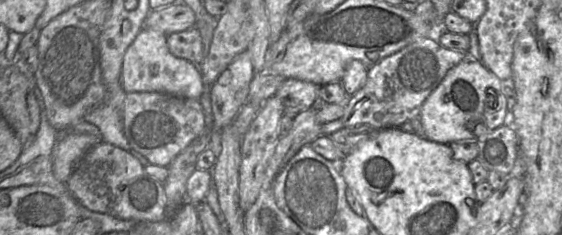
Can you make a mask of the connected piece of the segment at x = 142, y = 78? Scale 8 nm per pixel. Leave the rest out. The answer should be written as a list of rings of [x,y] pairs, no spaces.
[[[144,27],[137,35],[135,41],[125,52],[121,70],[120,84],[126,93],[158,92],[198,100],[204,90],[204,84],[199,66],[174,56],[167,44],[167,35]]]

